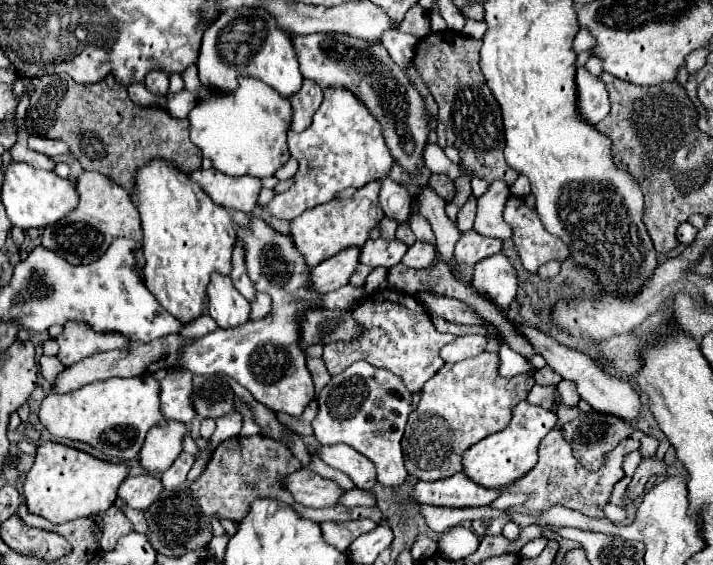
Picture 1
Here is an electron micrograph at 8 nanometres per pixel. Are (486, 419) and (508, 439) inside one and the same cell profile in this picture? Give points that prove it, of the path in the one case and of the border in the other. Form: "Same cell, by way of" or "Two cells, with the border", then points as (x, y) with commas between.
Two cells, with the border (473, 445), (484, 440), (487, 436), (492, 436), (497, 432), (507, 429), (507, 426), (511, 423), (515, 408)

